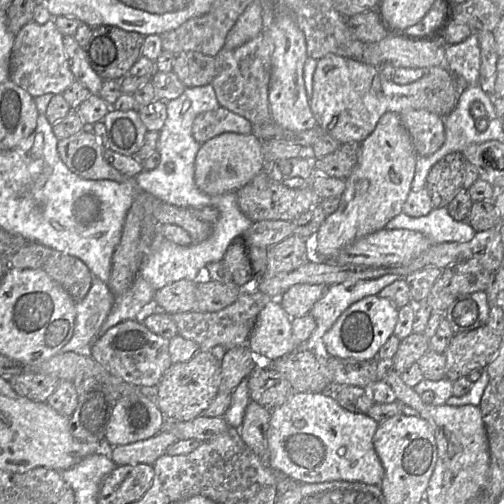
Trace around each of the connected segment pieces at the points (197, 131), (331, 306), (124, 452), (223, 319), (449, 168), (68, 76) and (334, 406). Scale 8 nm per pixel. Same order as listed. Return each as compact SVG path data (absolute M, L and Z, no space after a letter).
M223 106L199 114L193 121L192 134L203 144L224 132L252 134L252 123Z
M389 273L377 278L344 281L329 285L324 295L314 304L311 315L316 321L316 329L304 345L295 351L312 351L328 354L323 348L322 338L339 316L353 303L379 292L395 280L401 278Z
M161 430L158 434L148 439L127 445L113 446L110 458L116 466L139 463L152 465L177 440L178 438L174 434Z
M249 287L234 303L222 310L181 312L171 314L171 316L176 323L178 335L197 343L201 351L211 350L216 345L221 345L229 350L247 344L258 314L270 299L256 287Z
M451 152L435 163L426 178L433 208L446 207L463 189L465 172L469 163L462 152Z
M53 19L45 24L30 21L24 25L16 34L12 46L9 79L34 98L47 93L62 94L76 80L69 68L63 36Z
M295 392L284 404L271 410L267 465L276 473L299 482L350 481L379 486L385 470L373 444L378 425L367 414L343 408L329 392Z

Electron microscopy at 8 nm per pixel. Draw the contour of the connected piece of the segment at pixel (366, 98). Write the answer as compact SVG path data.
M327 54L317 61L309 105L317 125L340 144L361 143L372 133L384 113L425 109L444 117L455 108L459 94L460 82L447 67L429 67L420 79L400 85L382 77L377 66L359 59Z

